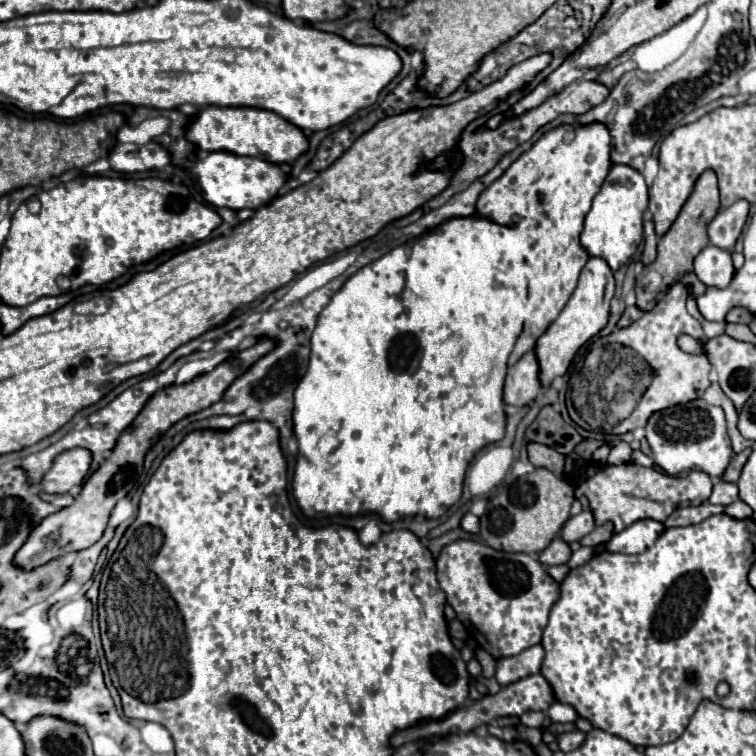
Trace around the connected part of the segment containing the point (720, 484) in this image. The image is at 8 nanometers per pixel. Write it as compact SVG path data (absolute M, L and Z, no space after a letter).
M718 480L714 484L714 490L712 490L712 496L710 496L710 504L720 504L720 506L728 506L732 502L738 500L738 488L736 484L730 484L730 482L724 482L724 480Z

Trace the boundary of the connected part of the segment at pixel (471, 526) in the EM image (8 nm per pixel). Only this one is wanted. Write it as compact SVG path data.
M464 514L464 518L462 518L462 522L460 522L460 528L464 530L464 532L470 532L470 534L478 534L480 529L479 518L476 518L474 514Z

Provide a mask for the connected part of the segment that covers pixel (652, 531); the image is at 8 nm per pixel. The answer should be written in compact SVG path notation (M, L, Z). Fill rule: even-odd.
M638 520L624 528L624 532L618 532L608 542L610 552L620 554L640 554L648 548L652 548L658 540L658 536L664 532L664 524L656 520Z

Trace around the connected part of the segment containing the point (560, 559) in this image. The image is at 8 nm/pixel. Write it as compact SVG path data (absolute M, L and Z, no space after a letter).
M558 536L558 538L554 538L554 540L550 542L550 546L548 546L546 550L542 550L542 552L538 554L538 560L540 560L544 566L566 564L568 558L570 558L570 554L572 554L570 546L564 544L564 542L560 540L560 536Z

